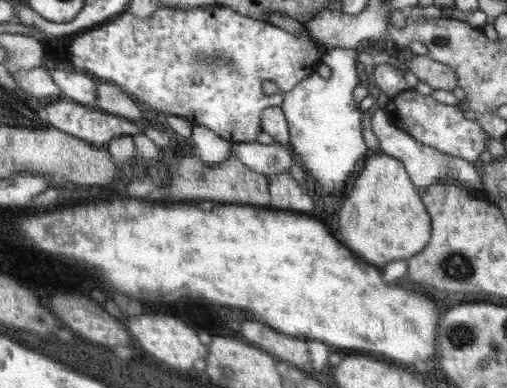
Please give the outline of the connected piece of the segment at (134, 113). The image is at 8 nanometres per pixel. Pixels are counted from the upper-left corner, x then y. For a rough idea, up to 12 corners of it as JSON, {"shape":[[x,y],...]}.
{"shape":[[96,79],[96,108],[139,124],[137,101]]}

